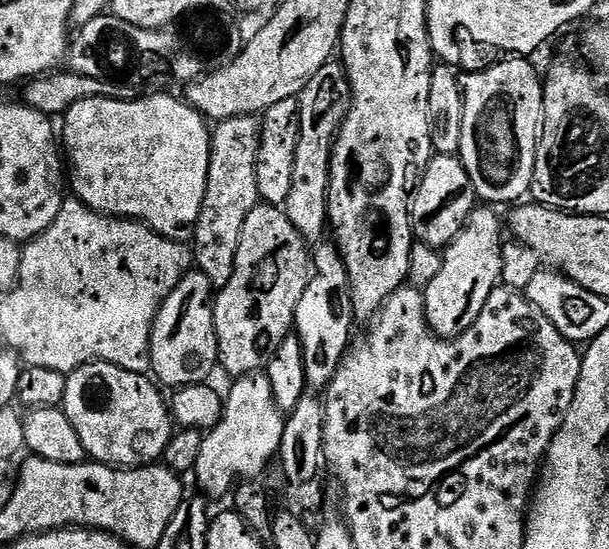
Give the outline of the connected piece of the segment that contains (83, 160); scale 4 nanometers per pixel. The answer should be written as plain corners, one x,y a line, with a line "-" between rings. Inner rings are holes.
154,93
156,94
151,98
135,97
133,102
116,100
115,98
93,98
92,100
80,100
80,104
72,104
72,108
64,115
66,123
60,126
60,142
64,147
65,161
68,163
68,186
69,189
70,186
74,189
73,197
77,201
83,202
89,210
94,210
97,214
109,214
111,218
129,218
132,222
141,222
143,226
156,231
160,236
186,244
194,237
194,225
200,216
200,208
204,204
204,192
208,184
212,130
202,113
191,108
181,97
169,98
169,93

